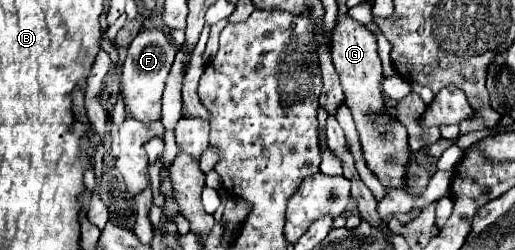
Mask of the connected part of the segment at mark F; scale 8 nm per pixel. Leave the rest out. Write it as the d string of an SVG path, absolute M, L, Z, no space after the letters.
M144 29L130 43L126 63L124 63L120 93L122 93L126 113L130 117L134 117L136 121L142 121L142 123L150 125L150 123L162 119L162 111L160 111L162 109L162 91L164 91L166 79L170 75L174 55L176 55L176 47L158 29Z

